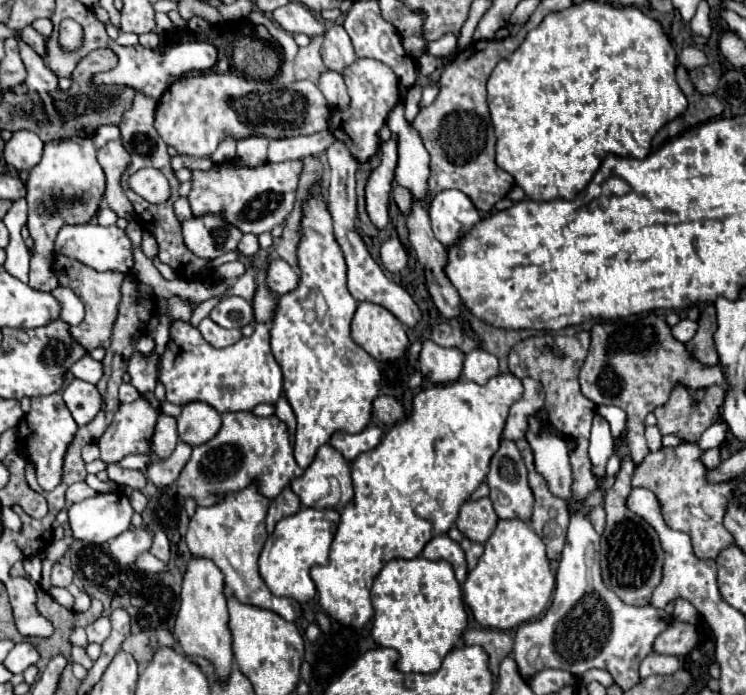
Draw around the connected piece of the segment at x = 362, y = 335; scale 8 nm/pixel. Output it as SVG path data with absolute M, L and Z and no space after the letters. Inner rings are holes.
M359 303L351 337L377 361L395 361L407 353L409 337L395 315L373 303Z

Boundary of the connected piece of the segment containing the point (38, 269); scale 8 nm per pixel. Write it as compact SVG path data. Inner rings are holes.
M72 137L44 145L43 159L31 169L25 187L27 187L25 199L29 203L27 227L31 237L35 239L29 287L35 291L49 293L57 287L57 279L51 271L53 241L57 231L63 225L91 221L105 193L105 173L97 163L97 147L93 140L88 137Z

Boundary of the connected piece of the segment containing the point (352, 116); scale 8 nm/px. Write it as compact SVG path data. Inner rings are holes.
M357 59L353 65L345 67L343 79L351 101L345 109L339 107L331 109L329 131L335 139L347 145L347 149L359 163L365 163L377 153L381 145L377 133L387 123L391 109L399 103L399 81L397 75L377 59Z

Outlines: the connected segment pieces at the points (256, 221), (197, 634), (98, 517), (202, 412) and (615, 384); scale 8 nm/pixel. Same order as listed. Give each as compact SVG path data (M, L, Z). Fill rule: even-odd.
M233 161L215 163L211 169L205 171L191 169L191 193L187 199L195 217L217 213L227 223L235 225L239 231L261 235L281 225L285 217L291 213L295 203L299 171L301 161L265 163L259 167L245 167Z
M191 557L187 571L183 575L183 591L181 591L181 607L175 621L175 637L181 649L191 655L207 657L215 667L215 677L227 677L231 671L233 651L231 651L231 631L229 631L229 611L223 595L225 579L219 567L205 557Z
M113 491L73 503L67 513L73 537L99 545L129 529L133 507L121 491Z
M189 403L177 417L179 439L191 447L203 445L217 435L221 429L221 415L207 403Z
M655 313L631 315L619 321L595 323L591 329L589 355L579 371L581 391L595 405L615 405L627 413L627 443L633 463L641 463L649 453L643 429L647 413L663 407L671 391L683 385L691 391L727 383L727 373L721 363L707 367L695 359L683 343L671 335L671 327Z

